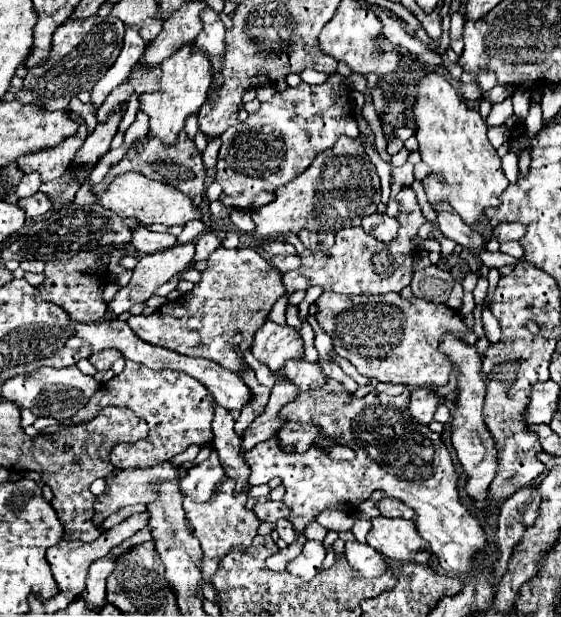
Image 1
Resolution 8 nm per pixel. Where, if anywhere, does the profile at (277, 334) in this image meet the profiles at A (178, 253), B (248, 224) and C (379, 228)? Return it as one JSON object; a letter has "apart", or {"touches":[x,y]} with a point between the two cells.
{"A":"apart","B":"apart","C":"apart"}

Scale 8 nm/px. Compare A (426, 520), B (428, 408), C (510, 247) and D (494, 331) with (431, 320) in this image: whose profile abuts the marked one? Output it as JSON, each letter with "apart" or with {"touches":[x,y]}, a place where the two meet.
{"A":{"touches":[396,384]},"B":{"touches":[422,387]},"C":"apart","D":"apart"}

